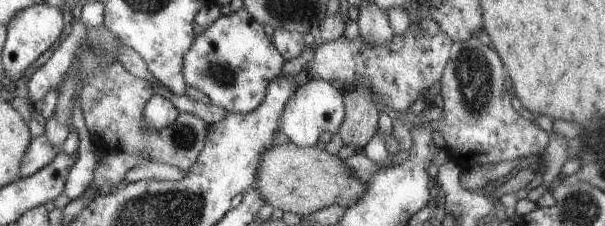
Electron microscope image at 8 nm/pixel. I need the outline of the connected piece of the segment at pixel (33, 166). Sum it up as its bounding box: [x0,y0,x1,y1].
[21,132,63,178]

